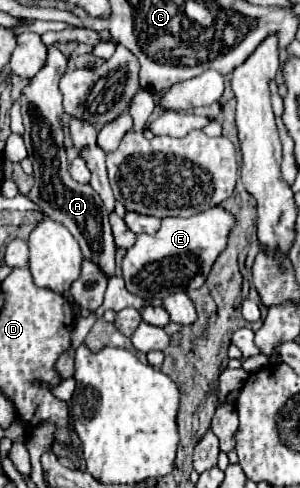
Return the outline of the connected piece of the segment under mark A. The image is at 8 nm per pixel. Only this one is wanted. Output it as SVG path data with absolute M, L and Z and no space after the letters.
M51 45L47 49L47 61L45 67L29 81L29 85L23 89L19 103L21 103L21 113L23 113L23 123L25 123L25 145L29 151L29 159L33 161L35 169L35 183L31 191L27 193L27 199L37 203L41 207L41 213L47 219L53 219L57 223L63 223L71 235L79 241L83 257L89 259L91 263L99 265L103 269L103 275L111 279L115 275L115 241L109 225L109 213L103 207L101 197L93 191L91 185L81 185L71 179L69 167L67 167L67 157L65 157L65 147L63 147L63 125L61 125L61 91L59 91L59 79L65 73L67 67L67 57Z

